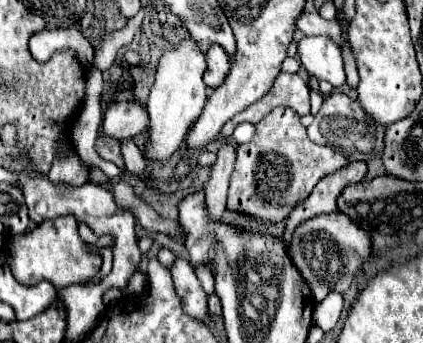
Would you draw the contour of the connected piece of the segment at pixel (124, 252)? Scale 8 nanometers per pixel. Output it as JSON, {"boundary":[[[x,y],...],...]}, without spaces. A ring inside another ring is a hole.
{"boundary":[[[21,171],[19,173],[21,177],[21,189],[23,189],[23,195],[25,195],[25,201],[27,201],[27,207],[29,207],[29,219],[33,223],[41,223],[41,221],[47,221],[47,219],[53,219],[57,217],[59,213],[73,213],[77,217],[79,223],[87,223],[95,235],[105,235],[105,233],[111,233],[115,237],[115,247],[113,247],[113,255],[117,255],[113,259],[113,269],[111,273],[101,281],[101,285],[105,289],[111,289],[111,287],[117,287],[121,291],[127,289],[133,273],[139,271],[139,263],[141,263],[141,251],[137,247],[137,241],[135,241],[135,229],[133,229],[133,213],[121,205],[115,203],[115,197],[113,193],[107,189],[107,187],[99,187],[95,183],[85,183],[81,187],[67,187],[67,185],[53,185],[47,177],[37,177],[37,175],[31,175],[27,171]]]}

